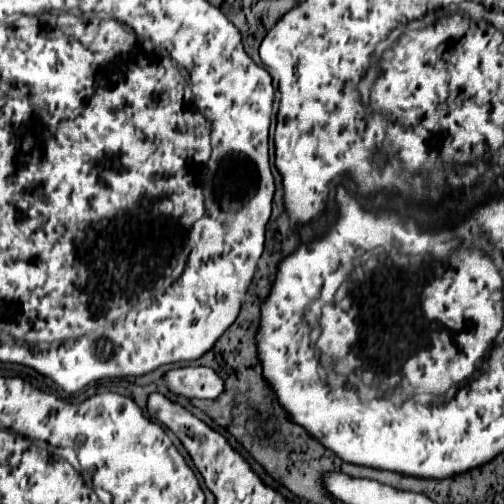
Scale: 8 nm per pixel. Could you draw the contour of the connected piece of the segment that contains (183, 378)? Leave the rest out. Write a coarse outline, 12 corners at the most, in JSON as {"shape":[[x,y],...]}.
{"shape":[[203,366],[173,368],[167,388],[185,398],[215,400],[223,384]]}

